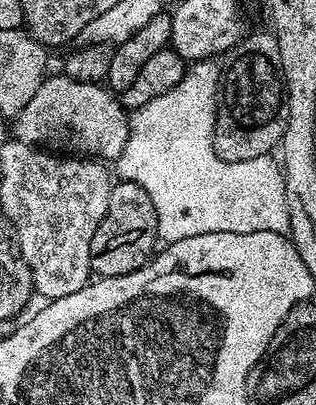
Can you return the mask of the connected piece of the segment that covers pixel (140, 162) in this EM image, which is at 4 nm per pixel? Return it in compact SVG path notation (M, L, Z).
M198 61L185 77L168 93L148 101L129 116L128 141L116 160L119 180L135 183L152 197L158 218L158 238L163 244L184 241L184 237L200 237L200 233L276 233L286 235L290 229L286 186L279 160L274 157L249 159L233 163L224 161L208 141L208 125L218 115L220 67L214 61Z

